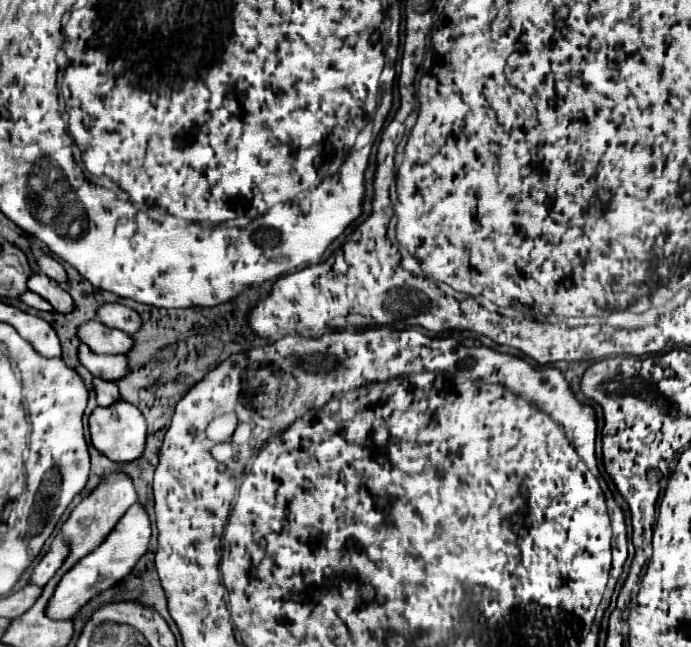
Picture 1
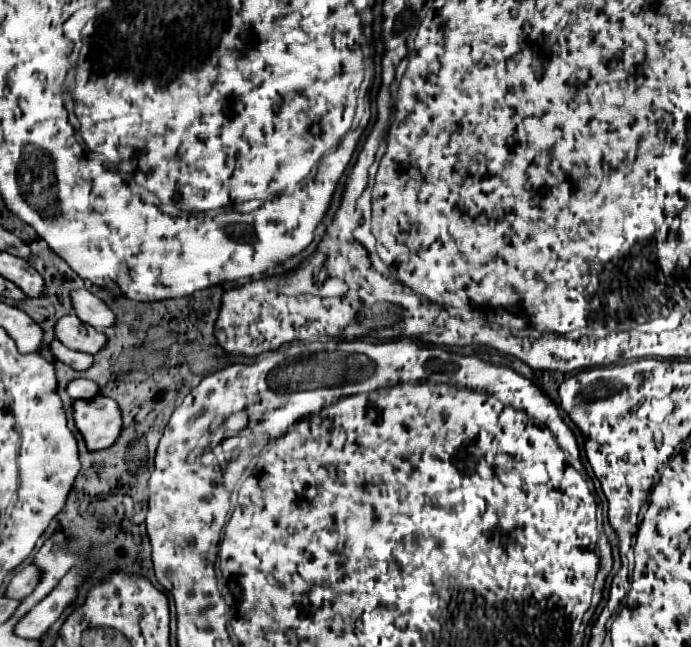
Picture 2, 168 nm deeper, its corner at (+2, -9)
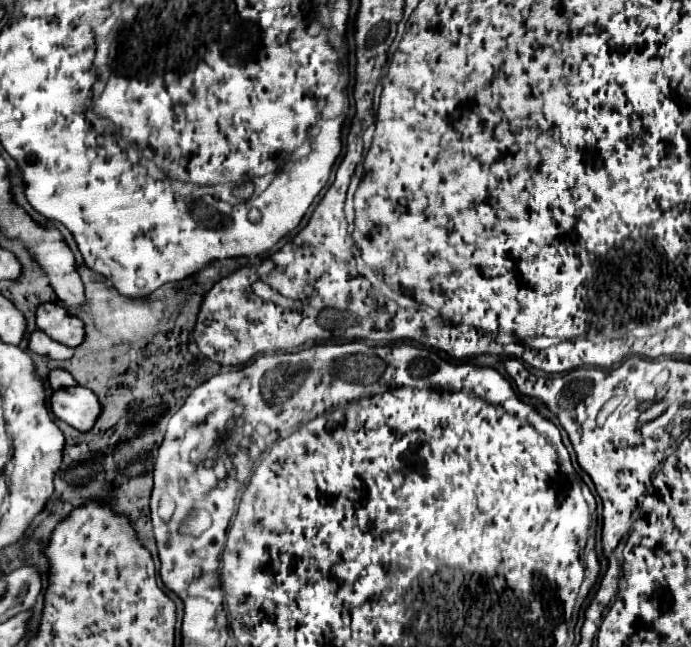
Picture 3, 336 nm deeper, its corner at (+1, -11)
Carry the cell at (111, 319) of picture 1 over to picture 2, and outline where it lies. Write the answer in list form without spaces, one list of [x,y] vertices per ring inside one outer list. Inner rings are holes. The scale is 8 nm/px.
[[[72,289],[70,299],[72,299],[74,313],[80,321],[96,327],[98,331],[114,325],[114,313],[94,293],[86,289]]]

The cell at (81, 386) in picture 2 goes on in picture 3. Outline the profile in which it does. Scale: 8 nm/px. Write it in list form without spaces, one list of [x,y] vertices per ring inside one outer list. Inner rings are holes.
[[[63,369],[51,371],[49,383],[51,383],[51,387],[53,387],[55,391],[59,391],[59,389],[63,389],[63,387],[77,387],[77,385],[79,385],[79,383],[73,379],[73,375],[67,373],[67,371],[63,371]]]

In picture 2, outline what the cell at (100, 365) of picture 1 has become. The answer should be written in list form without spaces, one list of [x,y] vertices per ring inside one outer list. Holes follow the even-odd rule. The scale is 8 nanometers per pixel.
[[[54,339],[50,345],[50,351],[54,353],[56,359],[60,359],[62,363],[74,367],[74,369],[88,369],[92,365],[92,355],[88,353],[80,353],[80,351],[72,351],[72,349],[66,349],[58,339]]]

